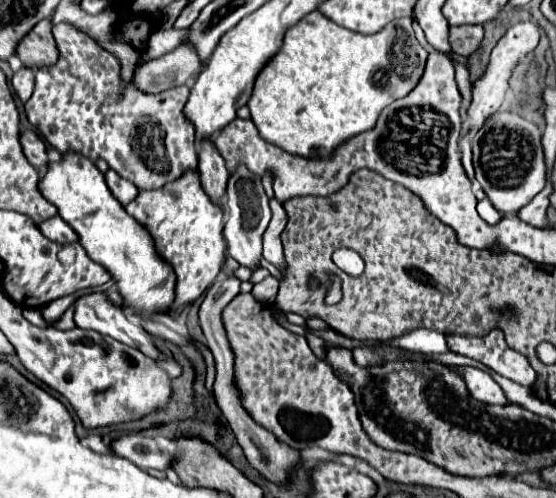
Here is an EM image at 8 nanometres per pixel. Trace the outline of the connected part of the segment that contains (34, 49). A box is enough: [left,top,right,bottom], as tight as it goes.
[17,21,57,67]

